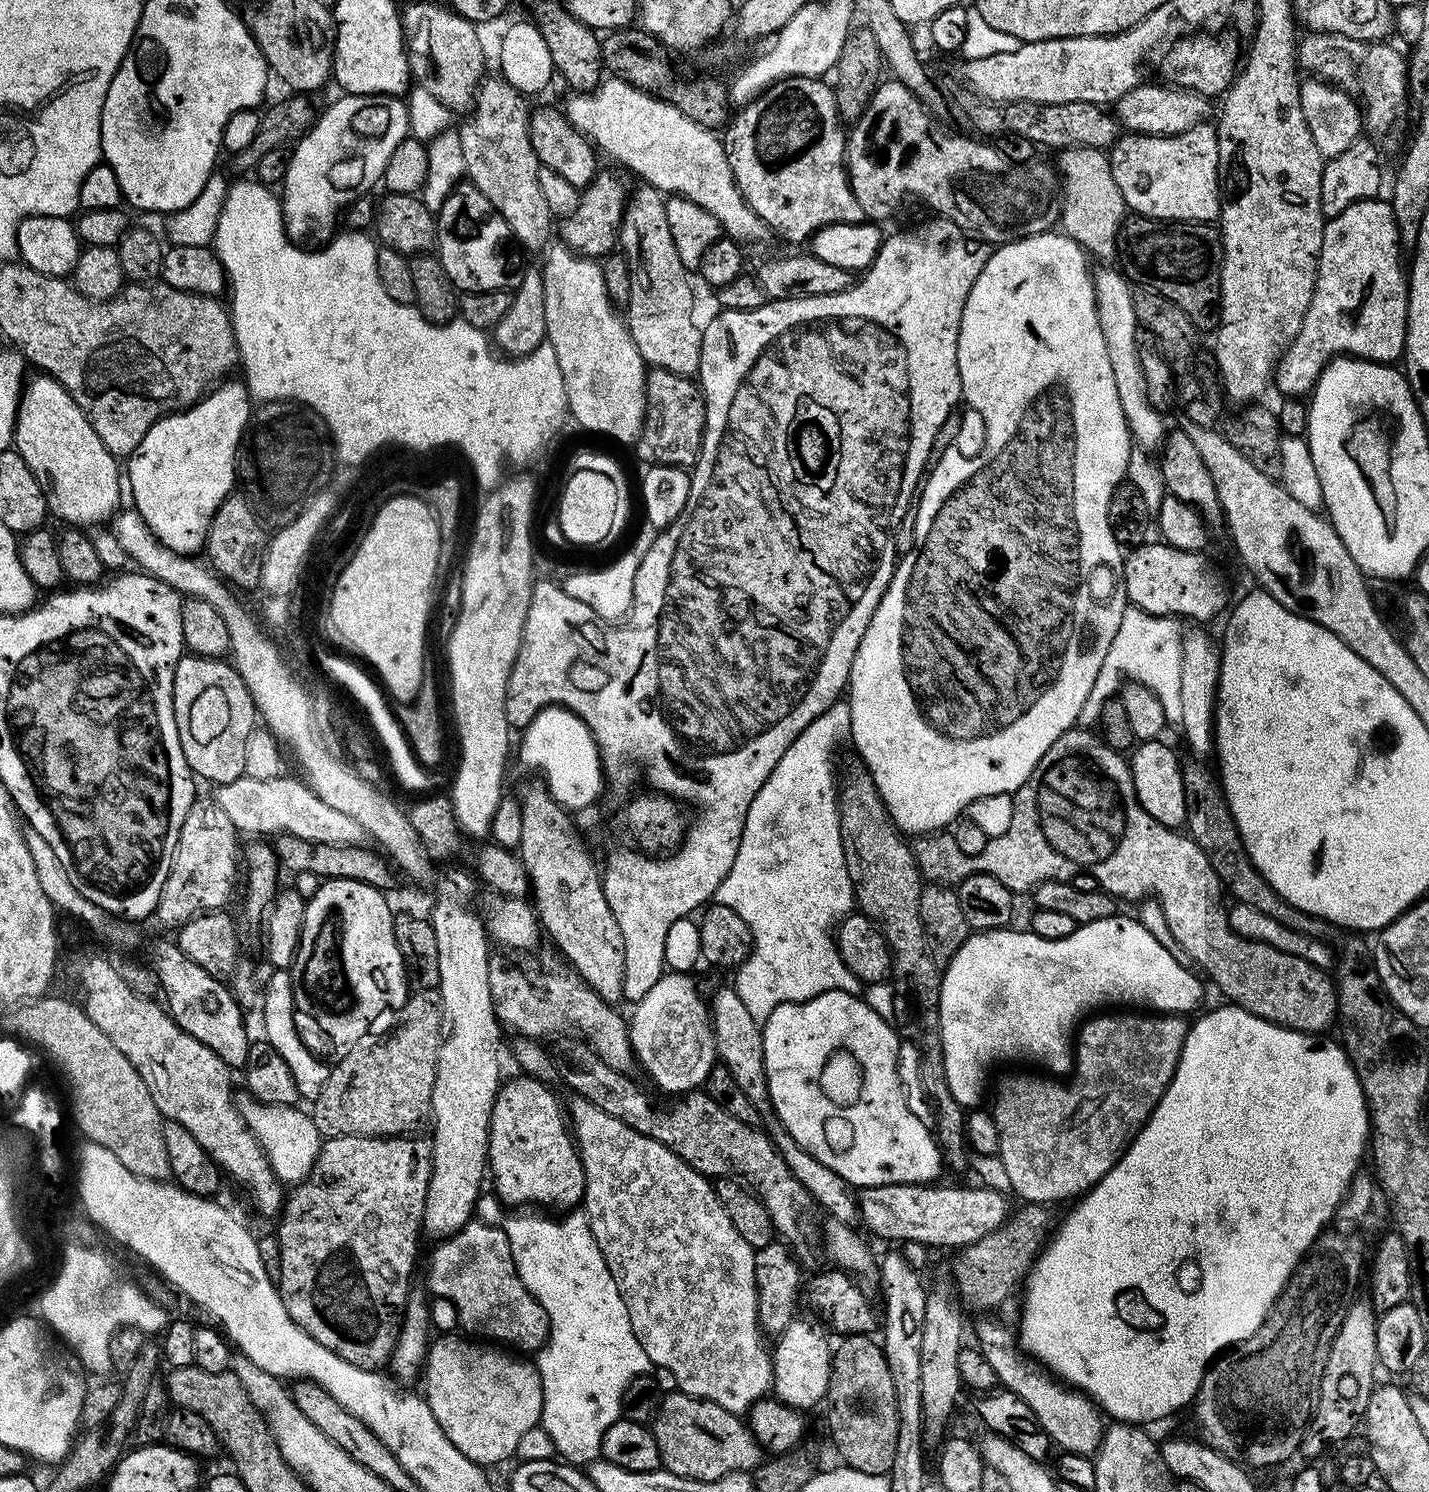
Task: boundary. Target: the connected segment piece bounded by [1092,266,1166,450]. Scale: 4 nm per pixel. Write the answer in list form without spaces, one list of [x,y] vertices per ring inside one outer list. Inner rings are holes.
[[[1108,266],[1095,269],[1092,286],[1096,295],[1098,324],[1102,326],[1102,338],[1106,338],[1106,354],[1110,357],[1110,370],[1114,370],[1114,387],[1118,389],[1118,402],[1122,402],[1122,414],[1132,433],[1135,447],[1140,450],[1156,450],[1164,443],[1165,417],[1152,408],[1146,398],[1145,382],[1140,365],[1140,347],[1136,342],[1138,321],[1134,310],[1134,291],[1123,271],[1111,272]]]

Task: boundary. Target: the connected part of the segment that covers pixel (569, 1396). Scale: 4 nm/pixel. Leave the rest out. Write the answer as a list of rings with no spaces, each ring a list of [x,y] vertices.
[[[495,1194],[481,1195],[476,1202],[475,1215],[479,1219],[498,1222],[499,1227],[504,1229],[514,1266],[526,1290],[534,1294],[548,1315],[548,1341],[534,1356],[542,1382],[540,1424],[550,1438],[554,1438],[557,1453],[567,1463],[587,1466],[600,1456],[602,1434],[606,1434],[615,1420],[621,1419],[626,1386],[635,1376],[649,1375],[654,1366],[646,1350],[642,1350],[642,1342],[638,1342],[634,1326],[630,1326],[626,1302],[622,1302],[622,1294],[618,1294],[618,1286],[614,1286],[606,1258],[602,1258],[602,1250],[598,1250],[598,1242],[594,1242],[594,1234],[588,1229],[588,1217],[583,1211],[569,1211],[565,1220],[547,1220],[544,1216],[535,1216],[532,1210],[512,1210],[509,1216],[504,1216],[504,1211],[505,1205]]]

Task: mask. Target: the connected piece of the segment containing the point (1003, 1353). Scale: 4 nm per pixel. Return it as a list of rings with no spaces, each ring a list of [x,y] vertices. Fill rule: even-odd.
[[[980,1320],[976,1324],[976,1336],[980,1339],[978,1347],[984,1353],[986,1362],[994,1366],[997,1381],[1007,1391],[1018,1394],[1018,1398],[1022,1398],[1022,1402],[1026,1402],[1026,1406],[1034,1410],[1034,1418],[1038,1418],[1042,1430],[1046,1430],[1049,1441],[1055,1447],[1057,1444],[1060,1452],[1095,1457],[1104,1441],[1106,1427],[1105,1417],[1099,1407],[1083,1392],[1057,1382],[1047,1371],[1041,1370],[1031,1359],[1025,1358],[1018,1347],[1013,1329],[1011,1332],[1006,1325],[999,1324],[996,1320]]]

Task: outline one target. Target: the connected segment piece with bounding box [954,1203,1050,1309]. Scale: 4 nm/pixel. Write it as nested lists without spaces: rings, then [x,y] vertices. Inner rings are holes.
[[[1025,1203],[1011,1213],[998,1230],[978,1242],[967,1245],[964,1257],[956,1264],[954,1292],[959,1303],[968,1308],[996,1308],[1008,1300],[1012,1291],[1021,1287],[1028,1271],[1050,1236],[1049,1209],[1042,1204]]]

